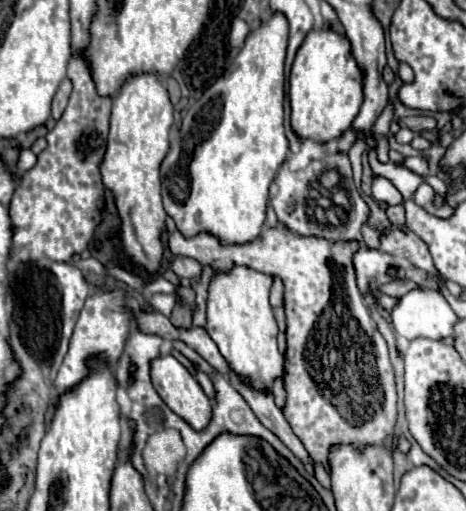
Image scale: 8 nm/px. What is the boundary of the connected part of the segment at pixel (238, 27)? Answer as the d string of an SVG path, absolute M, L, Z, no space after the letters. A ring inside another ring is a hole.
M234 19L230 27L230 37L228 37L230 47L242 47L242 41L246 39L248 33L250 33L250 25L242 19Z

